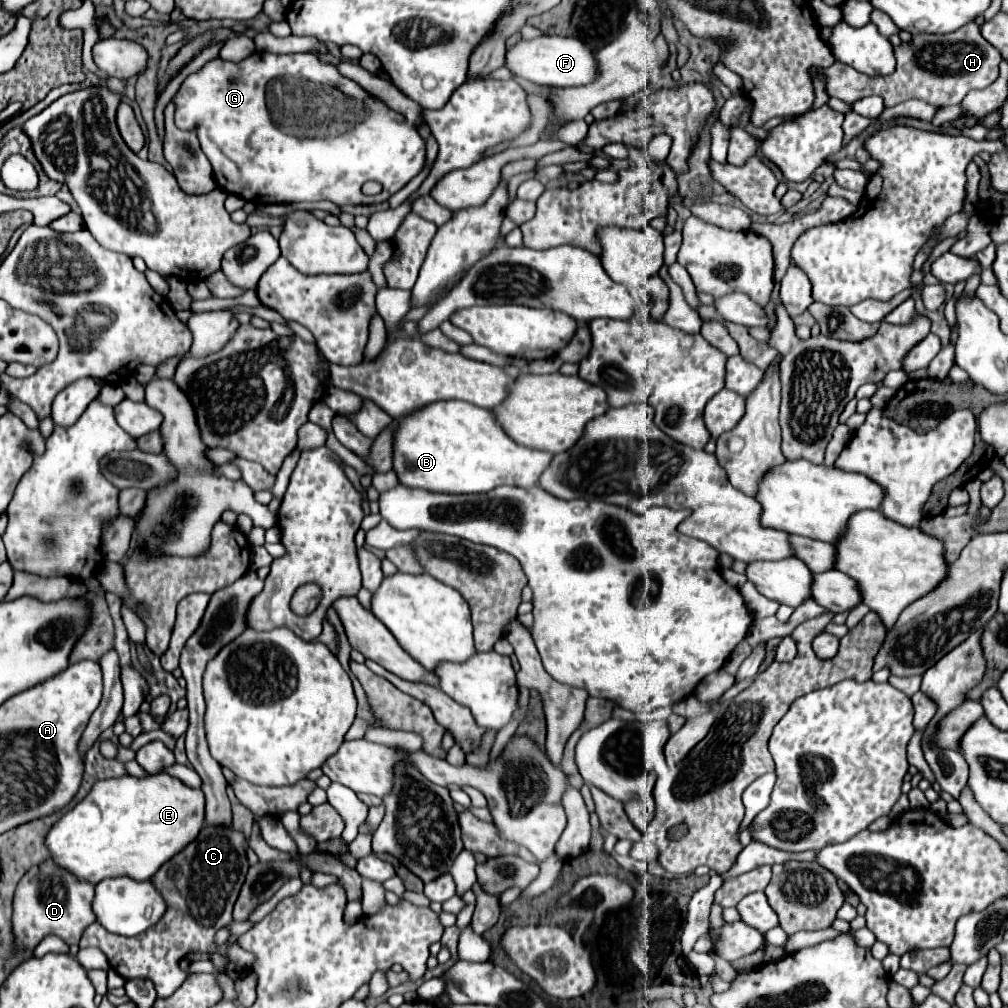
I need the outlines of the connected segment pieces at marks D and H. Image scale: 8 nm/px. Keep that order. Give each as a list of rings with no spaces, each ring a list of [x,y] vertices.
[[[52,859],[34,865],[26,871],[14,891],[14,913],[12,913],[12,935],[14,947],[18,951],[34,951],[36,945],[46,935],[58,935],[64,943],[76,945],[84,929],[96,921],[92,911],[94,885],[90,881],[80,881],[74,873],[66,873]]]
[[[966,23],[954,33],[946,35],[916,35],[910,43],[902,43],[894,49],[896,53],[896,71],[886,77],[868,77],[858,73],[854,67],[836,61],[828,69],[810,69],[810,73],[820,71],[826,75],[826,91],[830,97],[844,99],[854,103],[868,95],[880,95],[886,107],[894,107],[908,97],[926,99],[938,107],[958,105],[970,89],[984,89],[992,85],[998,77],[998,65],[1002,55],[980,35],[976,23]]]

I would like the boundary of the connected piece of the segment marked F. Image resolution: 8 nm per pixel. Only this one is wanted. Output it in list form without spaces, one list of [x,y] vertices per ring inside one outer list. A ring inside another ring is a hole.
[[[542,35],[536,39],[522,39],[506,51],[504,63],[516,77],[532,81],[536,85],[552,85],[552,87],[576,87],[594,81],[596,61],[594,53],[582,45],[582,41],[574,37],[558,37],[558,35]]]

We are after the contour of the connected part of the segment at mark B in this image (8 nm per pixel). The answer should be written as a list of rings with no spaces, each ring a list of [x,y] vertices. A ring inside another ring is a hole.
[[[430,403],[430,407],[420,407],[406,419],[396,419],[394,429],[394,467],[392,471],[398,475],[400,485],[410,489],[424,489],[432,493],[486,493],[500,485],[516,485],[516,487],[532,487],[538,483],[538,475],[550,463],[552,453],[536,451],[514,443],[496,423],[494,415],[482,407],[474,407],[472,403]]]

